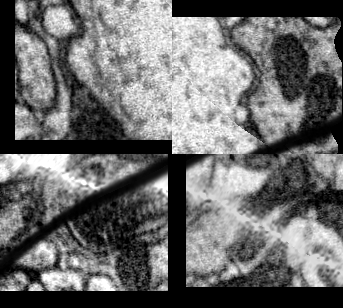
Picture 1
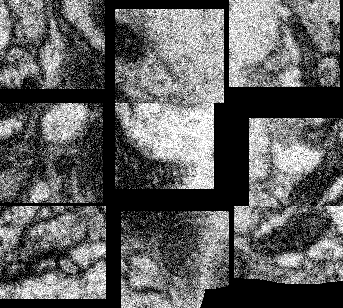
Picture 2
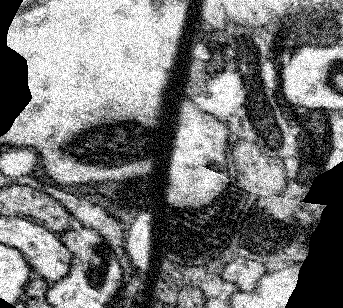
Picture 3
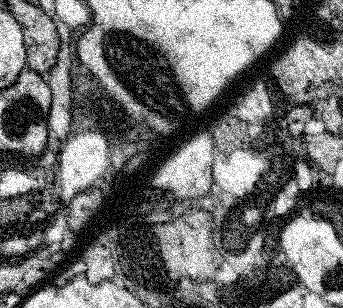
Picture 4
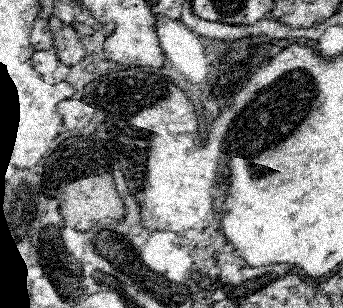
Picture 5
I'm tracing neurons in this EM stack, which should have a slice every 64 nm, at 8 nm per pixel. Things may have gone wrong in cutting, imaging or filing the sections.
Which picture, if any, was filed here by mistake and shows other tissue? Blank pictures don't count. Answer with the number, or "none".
none

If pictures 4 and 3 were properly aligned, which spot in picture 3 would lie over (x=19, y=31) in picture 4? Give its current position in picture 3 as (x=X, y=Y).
(x=8, y=219)

